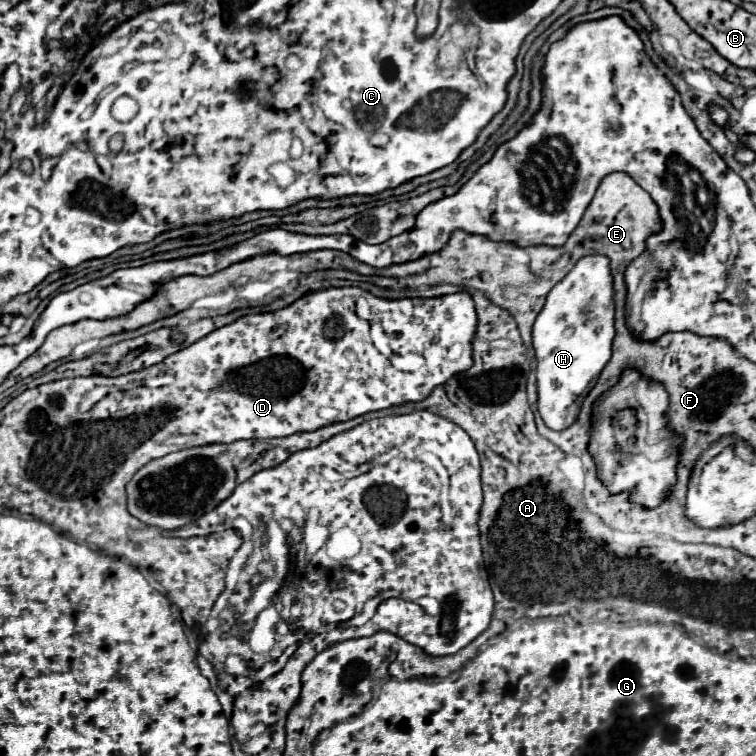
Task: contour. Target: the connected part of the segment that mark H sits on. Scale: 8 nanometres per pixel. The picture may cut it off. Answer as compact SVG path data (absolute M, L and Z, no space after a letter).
M603 254L585 256L551 288L543 310L533 324L533 348L537 358L539 414L547 428L569 428L581 410L581 402L597 384L605 362L611 358L615 338L615 304L611 262Z

